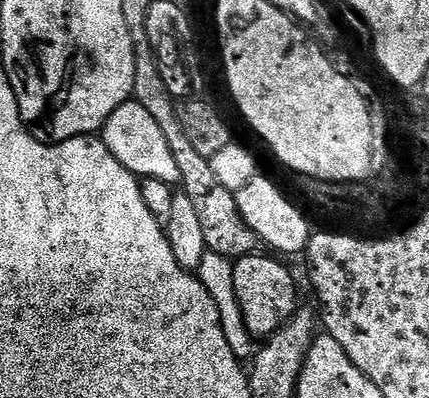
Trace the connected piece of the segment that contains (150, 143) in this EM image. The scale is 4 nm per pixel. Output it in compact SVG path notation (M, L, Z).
M135 101L119 105L119 109L107 117L103 138L115 161L119 161L119 165L126 167L131 174L141 179L158 179L170 185L180 184L181 174L179 165L175 165L175 153L171 153L171 145L167 145L167 137L163 137L159 121L155 121L155 117L151 117L143 105Z

